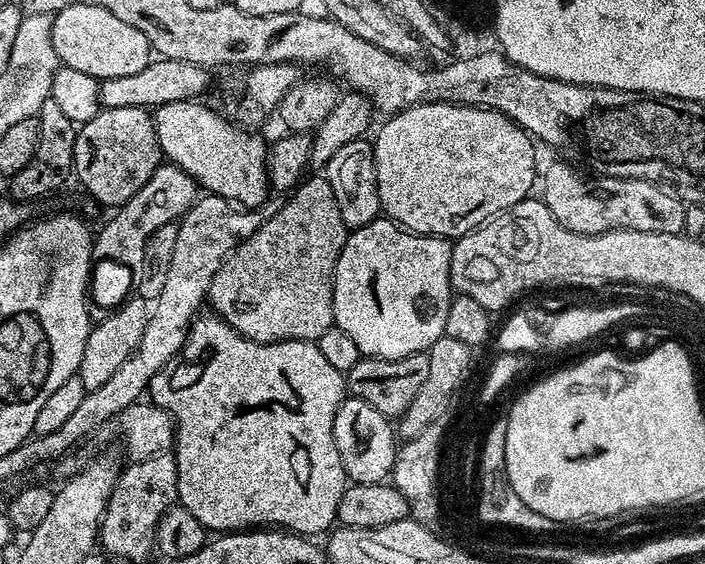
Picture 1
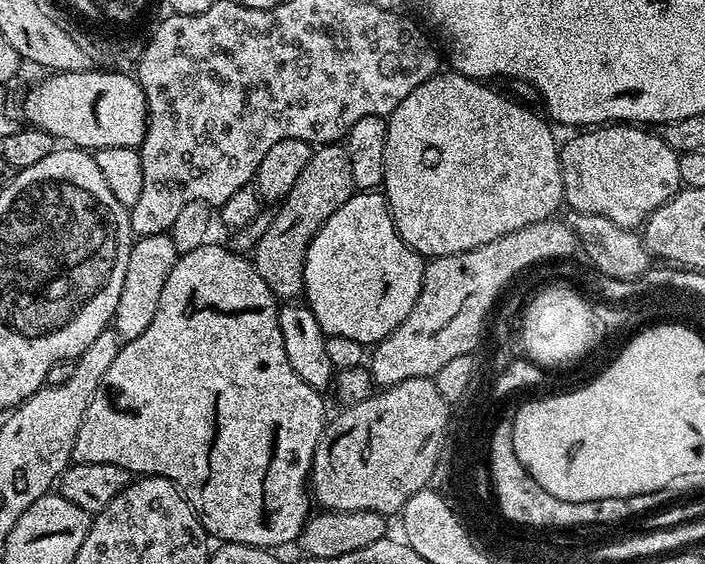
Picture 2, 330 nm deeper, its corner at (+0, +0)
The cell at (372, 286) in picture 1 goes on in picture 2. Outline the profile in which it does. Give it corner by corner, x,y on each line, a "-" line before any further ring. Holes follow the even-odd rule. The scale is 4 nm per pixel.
360,190
346,201
320,229
318,234
308,243
308,253
304,263
304,284
307,307
312,309
314,318
318,318
318,326
324,332
325,337
341,336
342,338
354,338
354,342
362,342
365,346
375,346
397,328
399,324
414,310
414,306
420,297
420,287
424,284
424,270
426,264
419,252
408,247
407,242
396,232
396,224
392,221
392,211
388,208
388,202
384,199
383,191

